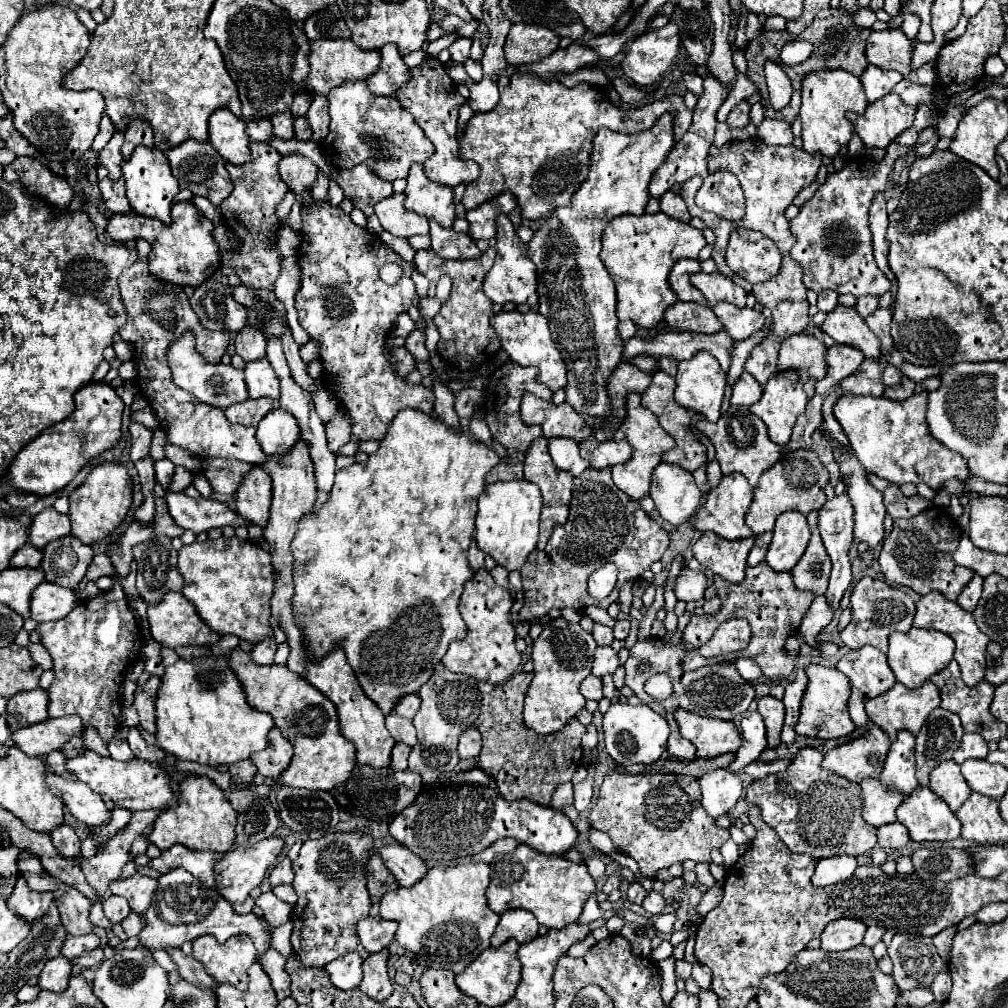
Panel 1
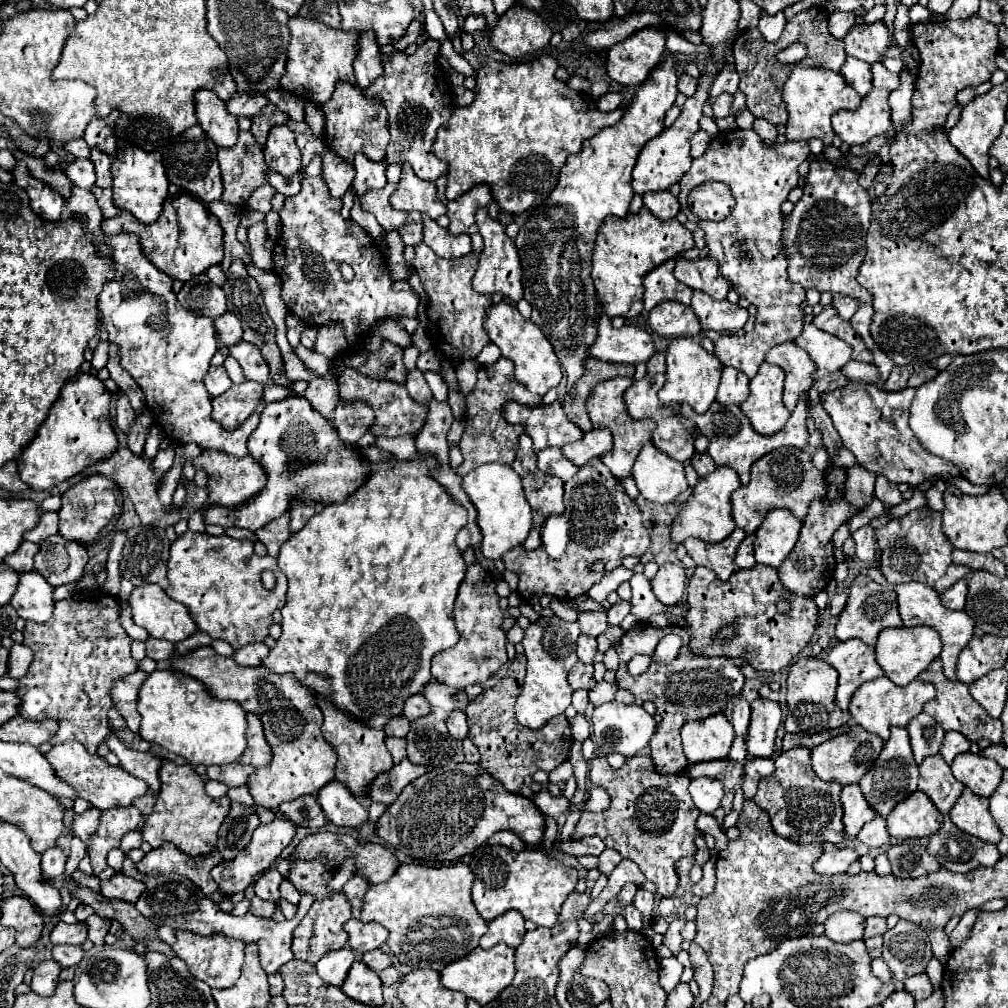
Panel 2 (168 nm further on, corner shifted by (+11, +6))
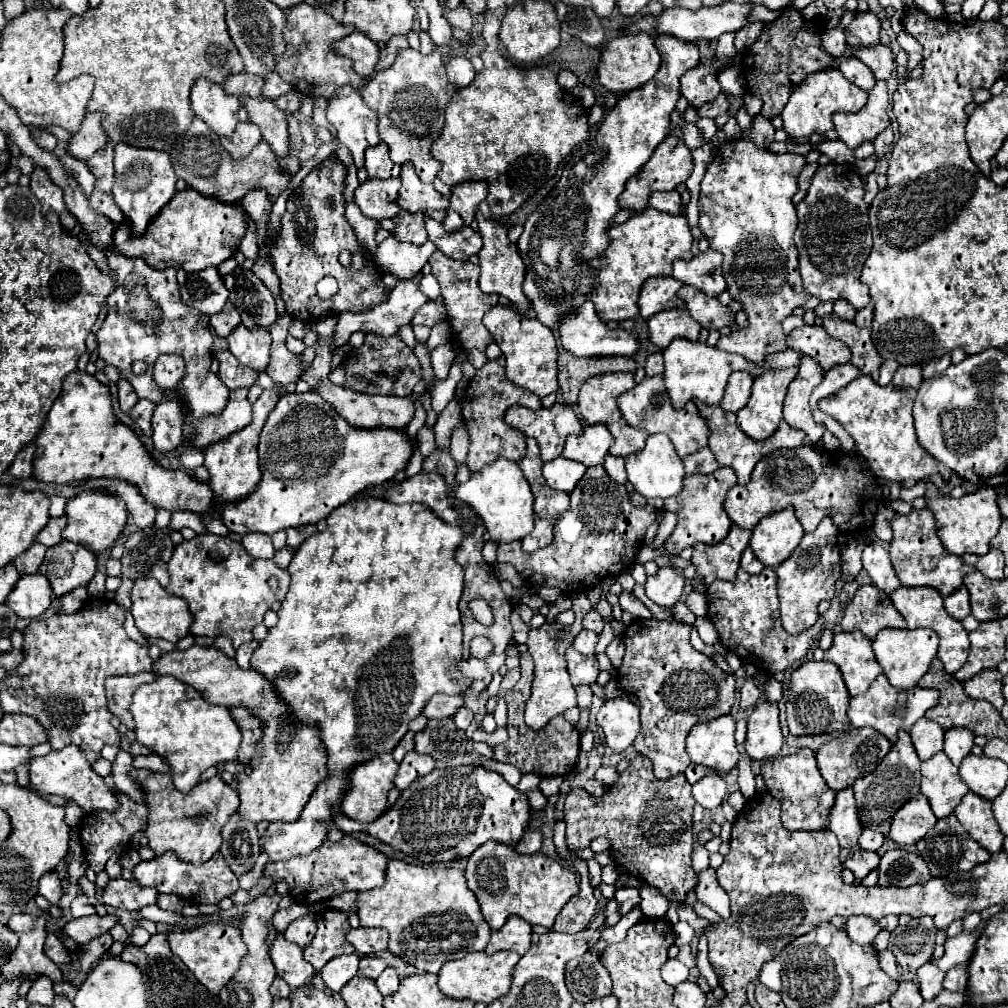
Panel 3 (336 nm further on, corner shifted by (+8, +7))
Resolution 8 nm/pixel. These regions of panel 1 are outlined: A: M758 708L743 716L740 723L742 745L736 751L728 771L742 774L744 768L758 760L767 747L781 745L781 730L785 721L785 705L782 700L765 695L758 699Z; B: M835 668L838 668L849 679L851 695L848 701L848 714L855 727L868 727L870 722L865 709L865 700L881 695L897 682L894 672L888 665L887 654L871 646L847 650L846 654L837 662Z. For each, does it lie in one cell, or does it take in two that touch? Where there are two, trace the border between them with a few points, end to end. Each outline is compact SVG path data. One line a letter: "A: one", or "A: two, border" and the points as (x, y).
A: two, border (757, 709), (764, 724), (767, 746)
B: one

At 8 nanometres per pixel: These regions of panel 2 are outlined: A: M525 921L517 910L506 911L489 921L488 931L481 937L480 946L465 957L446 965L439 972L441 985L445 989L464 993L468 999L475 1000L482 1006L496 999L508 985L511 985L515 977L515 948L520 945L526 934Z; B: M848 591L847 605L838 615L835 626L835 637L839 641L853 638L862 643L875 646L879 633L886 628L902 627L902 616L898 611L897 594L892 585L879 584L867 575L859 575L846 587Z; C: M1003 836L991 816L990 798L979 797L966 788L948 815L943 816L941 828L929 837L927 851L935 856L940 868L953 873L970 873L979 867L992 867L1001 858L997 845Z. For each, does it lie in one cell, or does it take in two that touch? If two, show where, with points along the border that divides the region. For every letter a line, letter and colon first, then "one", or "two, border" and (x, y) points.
A: two, border (479, 946), (488, 949), (502, 941), (514, 948)
B: one
C: two, border (948, 815), (950, 820), (961, 830), (985, 842), (991, 842), (996, 846)

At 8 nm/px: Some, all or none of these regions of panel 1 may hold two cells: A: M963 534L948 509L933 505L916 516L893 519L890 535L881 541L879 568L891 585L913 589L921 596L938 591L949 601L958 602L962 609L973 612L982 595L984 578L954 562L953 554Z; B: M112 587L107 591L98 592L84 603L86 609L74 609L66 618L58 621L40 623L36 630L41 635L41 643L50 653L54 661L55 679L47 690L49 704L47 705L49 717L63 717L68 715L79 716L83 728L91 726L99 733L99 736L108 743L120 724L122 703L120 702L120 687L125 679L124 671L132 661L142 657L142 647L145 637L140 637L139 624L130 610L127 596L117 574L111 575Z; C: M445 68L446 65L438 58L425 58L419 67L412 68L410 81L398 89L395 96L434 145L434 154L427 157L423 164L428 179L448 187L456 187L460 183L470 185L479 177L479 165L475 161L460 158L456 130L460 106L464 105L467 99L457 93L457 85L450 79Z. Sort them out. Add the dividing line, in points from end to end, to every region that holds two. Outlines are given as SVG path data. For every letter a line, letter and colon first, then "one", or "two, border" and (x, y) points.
A: two, border (975, 573), (959, 593), (957, 601)
B: one
C: one

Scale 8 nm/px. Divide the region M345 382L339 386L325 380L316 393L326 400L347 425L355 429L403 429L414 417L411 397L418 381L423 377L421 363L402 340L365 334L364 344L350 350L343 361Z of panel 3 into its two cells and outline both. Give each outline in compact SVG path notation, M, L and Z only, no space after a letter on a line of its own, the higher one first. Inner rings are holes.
M365 334L364 344L355 350L350 350L343 364L346 369L344 388L363 394L411 396L414 387L423 377L418 357L414 354L413 349L408 348L400 340L398 335L382 338L375 336L375 334Z
M325 380L316 393L326 400L332 409L336 410L339 417L347 425L355 429L403 429L411 422L414 417L415 407L411 396L386 396L363 394L358 391L344 388L344 385L333 384L331 381Z

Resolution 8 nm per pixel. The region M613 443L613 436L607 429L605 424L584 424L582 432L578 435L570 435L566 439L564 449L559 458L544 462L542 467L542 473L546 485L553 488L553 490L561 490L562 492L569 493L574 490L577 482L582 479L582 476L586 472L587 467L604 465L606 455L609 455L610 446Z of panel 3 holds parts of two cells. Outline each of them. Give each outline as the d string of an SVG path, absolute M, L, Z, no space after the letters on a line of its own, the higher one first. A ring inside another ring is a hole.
M584 424L580 434L566 439L561 455L586 467L604 465L612 443L613 436L605 424Z
M561 455L559 458L544 462L542 473L546 485L550 486L550 488L569 493L574 490L577 482L582 479L586 469L587 467L581 463L568 460L568 458Z

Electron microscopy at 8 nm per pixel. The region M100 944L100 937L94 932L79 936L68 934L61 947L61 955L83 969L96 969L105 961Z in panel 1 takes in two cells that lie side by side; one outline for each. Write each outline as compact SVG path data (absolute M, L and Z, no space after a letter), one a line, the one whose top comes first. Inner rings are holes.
M94 932L79 936L68 934L61 947L61 955L66 957L68 961L73 962L82 953L93 951L97 947L100 947L100 944L100 937Z
M97 947L93 951L82 953L80 957L74 959L73 964L78 964L83 969L96 969L105 961L102 948Z

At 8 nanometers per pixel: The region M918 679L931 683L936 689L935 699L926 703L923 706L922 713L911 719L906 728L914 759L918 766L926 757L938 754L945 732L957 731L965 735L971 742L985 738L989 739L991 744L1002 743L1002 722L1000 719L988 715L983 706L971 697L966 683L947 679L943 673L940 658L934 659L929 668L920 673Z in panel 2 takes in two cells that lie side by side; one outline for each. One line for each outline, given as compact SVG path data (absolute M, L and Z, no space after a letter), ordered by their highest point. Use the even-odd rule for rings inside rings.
M940 658L934 659L929 668L920 673L918 679L935 686L935 699L926 703L923 706L922 712L933 717L944 728L945 732L957 731L965 735L971 742L985 738L989 739L991 744L1002 743L1002 722L1000 719L995 719L988 715L983 706L971 697L966 683L961 683L959 680L947 679L947 676L943 673Z
M922 712L907 724L910 745L917 765L926 757L938 754L945 731L933 717Z

